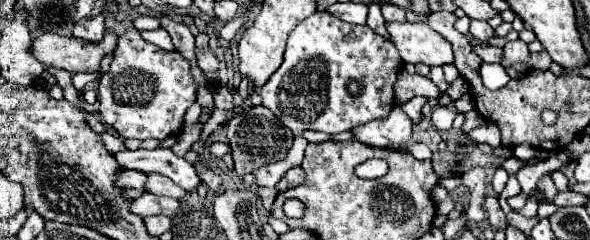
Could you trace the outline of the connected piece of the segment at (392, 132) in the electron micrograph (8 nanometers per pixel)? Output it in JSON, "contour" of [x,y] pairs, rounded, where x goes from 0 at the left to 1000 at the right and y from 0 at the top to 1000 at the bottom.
{"contour":[[[671,438],[654,496],[641,504],[634,496],[600,538],[600,571],[627,613],[658,613],[658,604],[681,613],[698,588],[698,563],[702,563],[702,513],[681,463],[678,438]]]}

